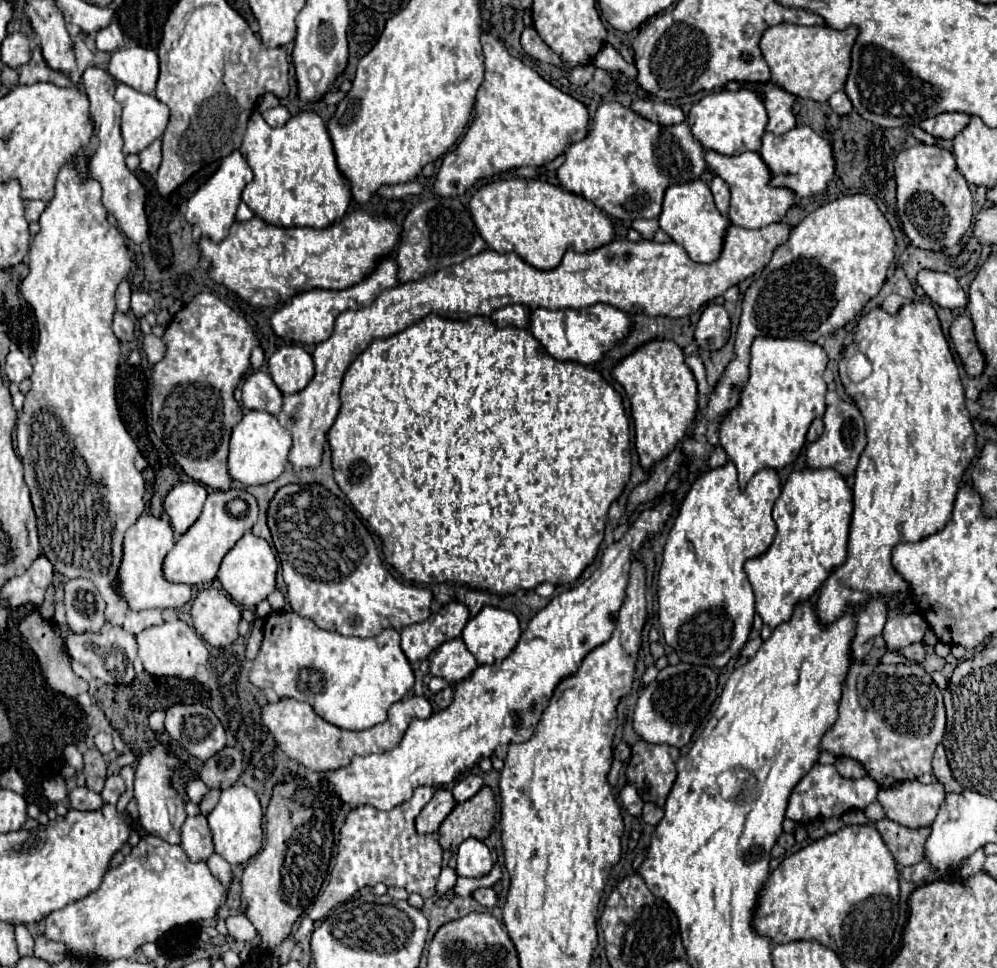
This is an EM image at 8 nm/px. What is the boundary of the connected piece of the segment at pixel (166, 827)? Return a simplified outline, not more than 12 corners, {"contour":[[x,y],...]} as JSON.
{"contour":[[158,744],[138,760],[134,798],[148,834],[180,844],[182,762]]}

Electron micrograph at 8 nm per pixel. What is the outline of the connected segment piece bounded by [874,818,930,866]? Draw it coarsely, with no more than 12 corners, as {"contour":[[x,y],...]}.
{"contour":[[888,818],[874,824],[902,866],[924,858],[930,826],[908,828]]}

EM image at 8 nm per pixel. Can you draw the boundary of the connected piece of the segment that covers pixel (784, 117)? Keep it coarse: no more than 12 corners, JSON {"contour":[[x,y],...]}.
{"contour":[[772,82],[756,84],[766,90],[768,126],[784,134],[796,126],[792,104],[796,96]]}

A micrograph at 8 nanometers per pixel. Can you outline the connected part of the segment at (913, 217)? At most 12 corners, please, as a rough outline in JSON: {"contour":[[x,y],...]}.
{"contour":[[918,144],[894,160],[910,244],[960,246],[972,194],[954,154]]}

